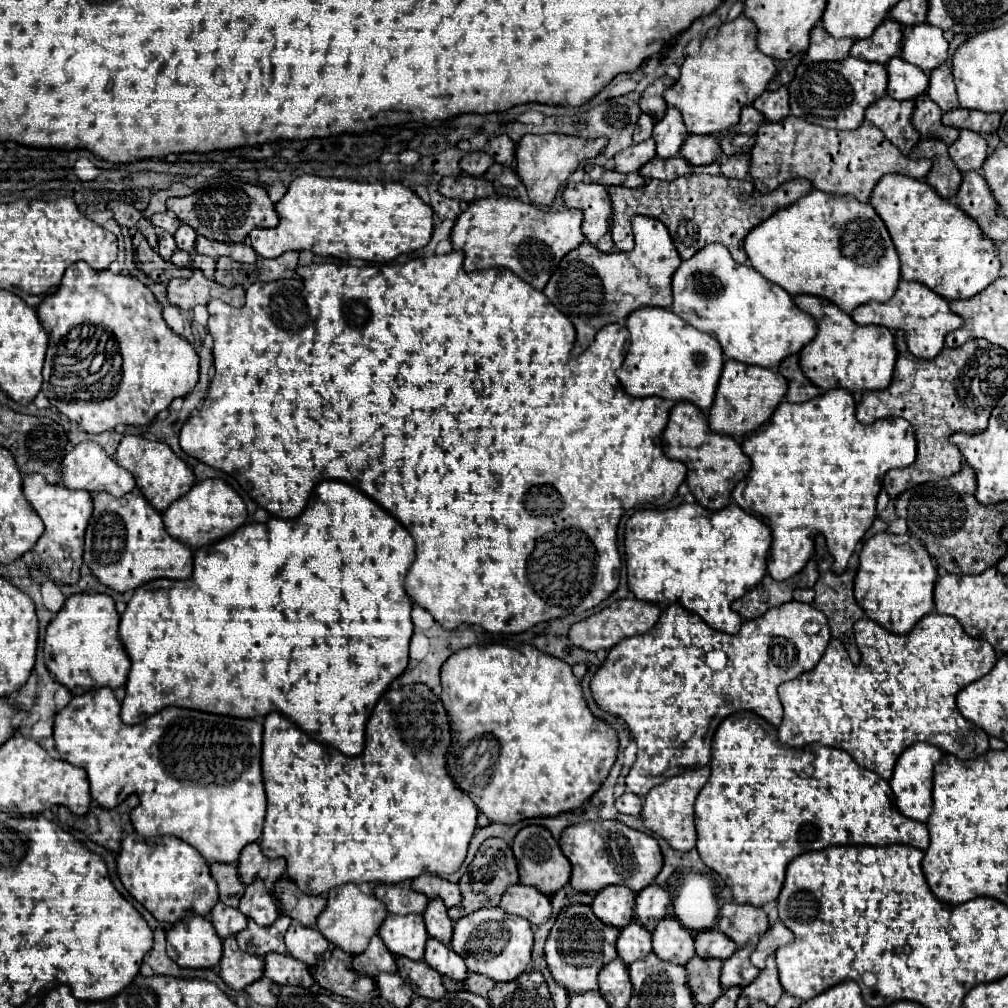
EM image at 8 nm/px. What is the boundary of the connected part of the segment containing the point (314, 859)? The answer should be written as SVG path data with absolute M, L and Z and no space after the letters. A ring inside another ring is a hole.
M409 684L401 686L399 690L387 690L381 700L377 702L375 710L371 712L371 718L367 722L367 732L365 732L365 750L359 756L343 756L339 750L325 746L311 736L307 736L301 728L297 728L295 722L287 720L287 716L279 712L271 712L265 716L263 722L263 782L265 782L265 792L267 798L267 809L265 816L265 828L261 836L261 850L267 858L279 858L283 856L287 860L287 874L289 878L299 884L299 888L305 894L327 894L331 888L343 886L347 882L361 884L361 882L387 882L387 884L397 884L409 878L415 878L423 872L431 874L453 874L461 868L465 856L467 856L467 846L473 836L473 830L477 826L477 808L473 800L457 788L457 784L451 780L447 772L447 760L445 754L451 746L451 724L447 710L439 696L427 686L427 684Z

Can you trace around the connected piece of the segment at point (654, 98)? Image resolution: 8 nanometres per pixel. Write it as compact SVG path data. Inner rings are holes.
M661 76L659 80L655 80L655 82L641 94L639 106L641 106L641 110L643 110L645 114L653 116L655 122L657 122L657 120L663 116L663 112L667 110L667 102L665 102L665 98L663 98L663 92L665 92L667 88L671 88L673 84L675 84L673 78Z

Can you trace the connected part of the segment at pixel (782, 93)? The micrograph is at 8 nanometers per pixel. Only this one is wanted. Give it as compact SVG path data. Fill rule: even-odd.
M781 86L779 90L769 90L763 92L753 106L769 120L769 122L779 122L785 116L789 116L789 90L785 86Z

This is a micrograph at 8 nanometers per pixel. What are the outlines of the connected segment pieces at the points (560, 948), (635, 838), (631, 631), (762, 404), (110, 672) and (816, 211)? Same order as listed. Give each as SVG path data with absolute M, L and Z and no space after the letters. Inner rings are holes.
M573 902L573 904L561 908L561 912L555 918L555 924L549 932L547 944L545 944L545 958L547 958L549 970L553 974L553 980L571 992L597 990L599 970L605 964L609 964L613 958L617 958L617 950L615 950L617 936L619 936L619 930L615 926L603 924L593 914L591 906Z
M603 820L595 824L579 822L567 826L559 838L559 846L573 866L569 884L579 892L599 892L611 884L621 884L633 892L639 892L655 880L663 866L663 856L657 840L617 820Z
M623 598L623 600L617 600L617 602L609 604L601 612L573 624L571 630L569 630L569 640L577 648L583 648L583 650L591 650L591 652L597 652L599 648L607 650L607 648L615 646L619 640L623 640L627 636L645 634L659 620L659 616L661 616L661 610L659 610L657 604L641 602L637 598Z
M727 360L723 366L723 374L717 386L715 402L709 410L709 424L713 432L727 436L745 436L747 432L761 426L777 404L785 398L787 380L769 368L759 368L755 364L739 364L737 360Z
M73 594L51 620L45 632L45 664L57 682L75 694L75 688L117 688L129 674L131 660L119 638L119 612L109 594Z
M813 190L803 196L803 200L791 204L791 208L775 212L775 216L767 218L763 224L755 226L749 232L745 240L745 252L751 266L761 276L787 290L791 296L821 296L849 314L857 306L867 302L887 302L895 294L897 284L901 280L899 256L885 222L879 218L879 214L869 202L857 202L853 196L843 194L823 194Z

